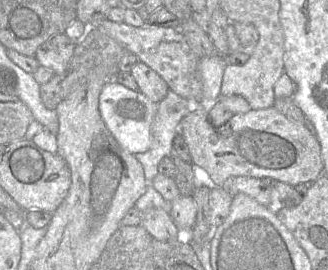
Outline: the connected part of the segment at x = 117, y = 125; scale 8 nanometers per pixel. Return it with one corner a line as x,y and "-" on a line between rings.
109,81
106,83
99,97
100,115
117,142
122,148
132,153
144,153
152,144
151,126
158,110
158,103
149,100
139,90
133,91
127,87

